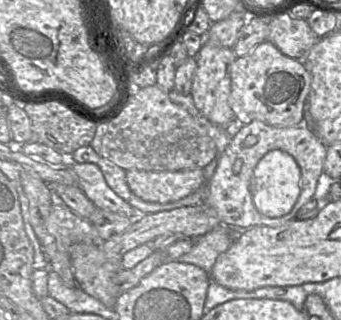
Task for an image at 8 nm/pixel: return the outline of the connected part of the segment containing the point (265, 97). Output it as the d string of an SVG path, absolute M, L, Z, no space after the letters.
M264 41L246 56L229 66L231 91L229 106L243 125L254 120L277 127L293 127L304 122L304 105L311 86L311 76L303 60L285 56L271 42Z

